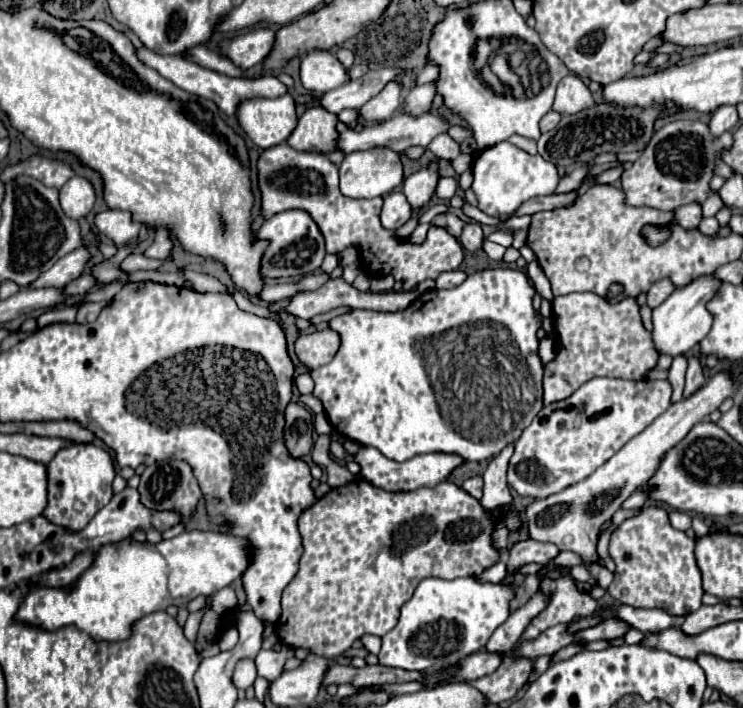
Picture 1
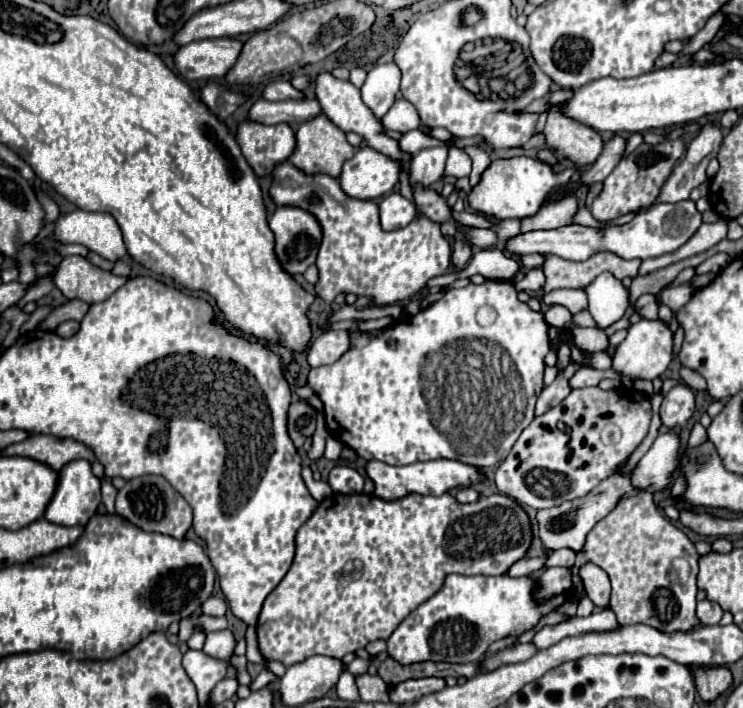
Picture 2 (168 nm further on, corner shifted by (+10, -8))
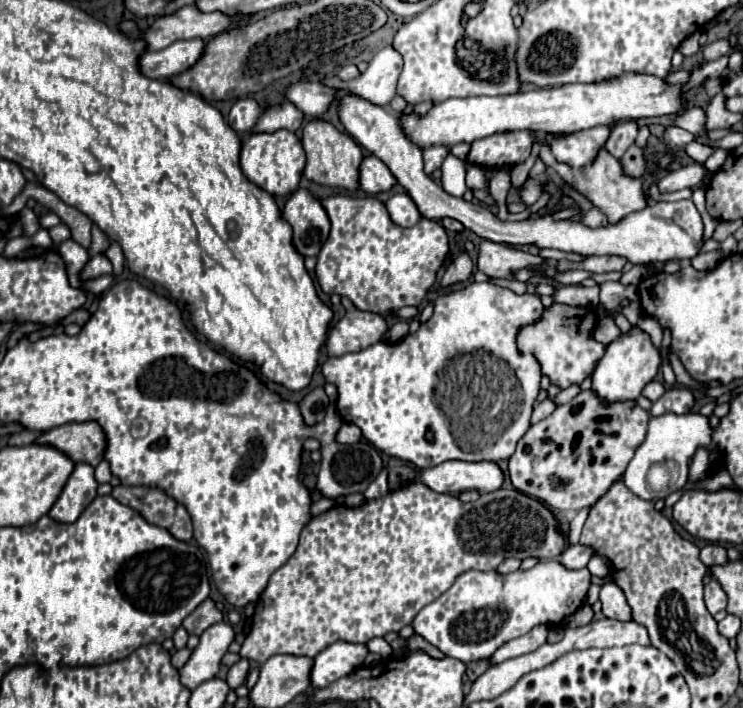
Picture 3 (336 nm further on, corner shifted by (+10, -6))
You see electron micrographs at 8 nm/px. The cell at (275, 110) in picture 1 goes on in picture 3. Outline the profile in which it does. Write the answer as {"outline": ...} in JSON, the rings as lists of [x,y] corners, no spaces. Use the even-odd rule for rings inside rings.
{"outline":[[[275,131],[273,135],[249,135],[241,147],[241,169],[245,177],[269,195],[285,197],[293,193],[305,169],[305,151],[291,131]]]}

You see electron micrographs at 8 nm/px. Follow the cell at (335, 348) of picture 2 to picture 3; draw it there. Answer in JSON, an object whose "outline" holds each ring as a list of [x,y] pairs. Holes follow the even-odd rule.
{"outline":[[[342,297],[341,303],[347,304],[346,313],[329,333],[329,357],[339,357],[345,353],[367,349],[369,345],[379,343],[381,337],[387,333],[387,323],[381,315],[359,311],[347,297]]]}

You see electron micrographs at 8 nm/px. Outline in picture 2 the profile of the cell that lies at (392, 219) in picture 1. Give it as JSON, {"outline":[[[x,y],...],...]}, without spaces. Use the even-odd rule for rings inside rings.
{"outline":[[[389,193],[379,203],[379,217],[383,231],[395,231],[409,225],[417,215],[415,205],[401,193]]]}

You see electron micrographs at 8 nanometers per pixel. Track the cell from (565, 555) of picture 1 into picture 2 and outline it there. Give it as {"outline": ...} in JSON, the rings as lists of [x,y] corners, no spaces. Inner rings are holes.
{"outline":[[[535,557],[535,559],[519,559],[511,569],[509,569],[509,577],[525,577],[531,575],[539,569],[545,567],[545,557]]]}

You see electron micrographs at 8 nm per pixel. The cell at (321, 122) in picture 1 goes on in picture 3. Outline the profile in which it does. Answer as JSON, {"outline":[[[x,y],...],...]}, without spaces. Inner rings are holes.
{"outline":[[[311,121],[303,127],[303,149],[307,153],[307,165],[303,173],[307,179],[333,189],[359,189],[359,165],[363,161],[363,153],[355,139],[337,131],[327,121]]]}

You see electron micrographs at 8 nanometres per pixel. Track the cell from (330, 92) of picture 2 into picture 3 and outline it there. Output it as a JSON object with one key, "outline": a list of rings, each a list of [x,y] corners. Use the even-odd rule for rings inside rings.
{"outline":[[[357,95],[343,97],[339,105],[339,119],[353,135],[353,139],[365,147],[369,153],[379,157],[391,173],[397,177],[397,181],[407,189],[415,205],[419,207],[419,213],[427,219],[443,219],[443,217],[453,217],[461,221],[467,229],[475,231],[479,237],[495,241],[495,243],[511,243],[511,245],[535,245],[539,249],[553,247],[561,251],[573,251],[579,255],[619,255],[625,257],[627,261],[635,265],[651,265],[657,261],[683,261],[683,259],[693,259],[703,247],[703,221],[693,205],[691,199],[683,201],[659,201],[651,207],[645,207],[643,211],[635,211],[621,219],[617,225],[607,225],[607,227],[597,227],[589,229],[583,223],[577,221],[555,221],[549,215],[541,219],[527,219],[519,223],[505,223],[499,221],[487,207],[467,203],[461,197],[453,197],[443,191],[425,171],[423,171],[423,157],[421,149],[409,143],[401,131],[401,123],[397,115],[389,113],[383,107],[377,107]]]}

